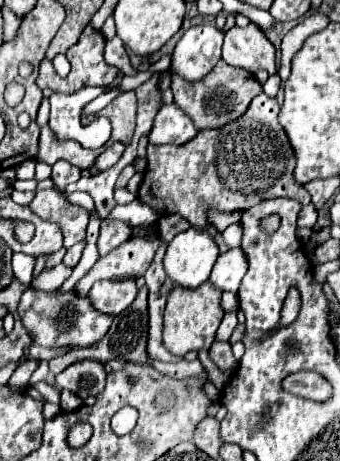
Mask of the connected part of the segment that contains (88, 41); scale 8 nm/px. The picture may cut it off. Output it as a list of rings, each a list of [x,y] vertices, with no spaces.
[[[87,26],[87,28],[83,30],[79,42],[67,50],[67,60],[69,60],[69,64],[71,64],[69,76],[67,76],[67,78],[61,78],[56,73],[52,62],[43,60],[39,67],[37,86],[39,86],[41,90],[50,88],[54,92],[77,92],[77,90],[83,88],[83,86],[107,86],[107,84],[111,84],[111,82],[117,78],[119,70],[113,68],[113,66],[109,66],[109,64],[105,64],[105,60],[103,60],[103,48],[105,48],[105,38],[103,38],[103,34],[101,34],[99,30],[95,30],[93,26]]]

